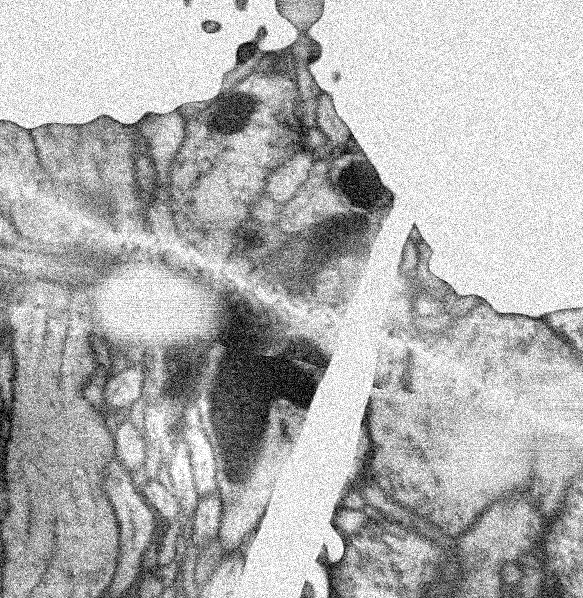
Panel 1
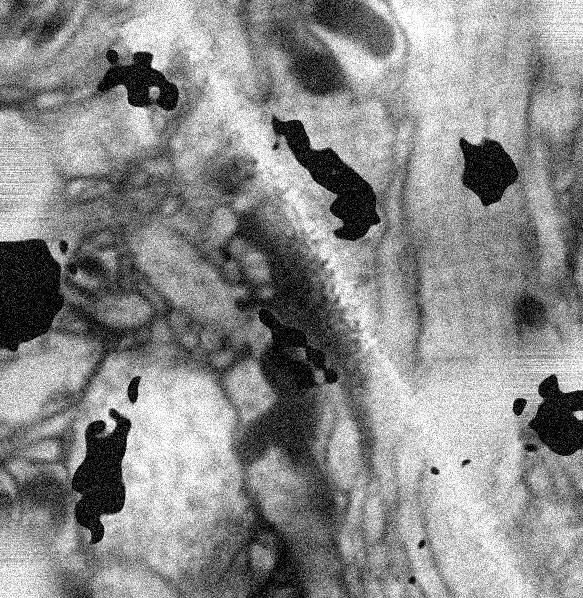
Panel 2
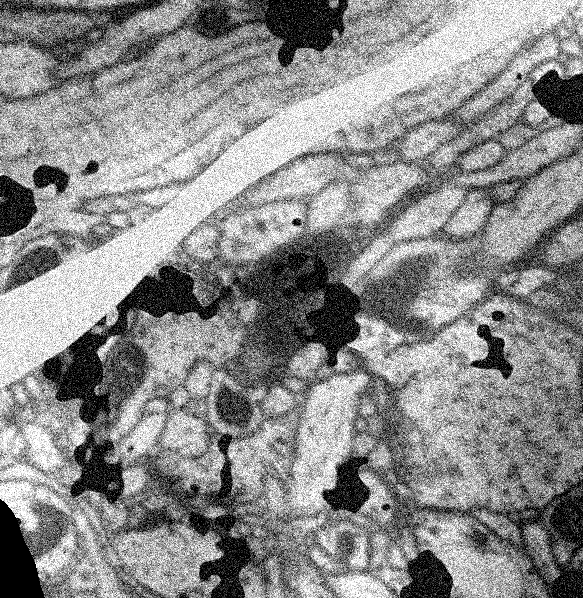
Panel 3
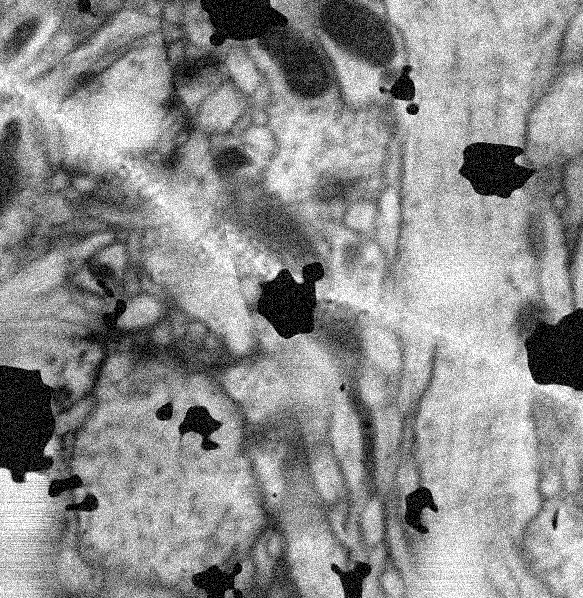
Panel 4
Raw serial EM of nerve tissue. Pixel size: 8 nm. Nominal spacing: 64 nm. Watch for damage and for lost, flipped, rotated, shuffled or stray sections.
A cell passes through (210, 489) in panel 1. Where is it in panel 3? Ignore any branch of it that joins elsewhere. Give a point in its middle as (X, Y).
(428, 216)

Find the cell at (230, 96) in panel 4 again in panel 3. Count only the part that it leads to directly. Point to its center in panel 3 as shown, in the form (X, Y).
(187, 435)

